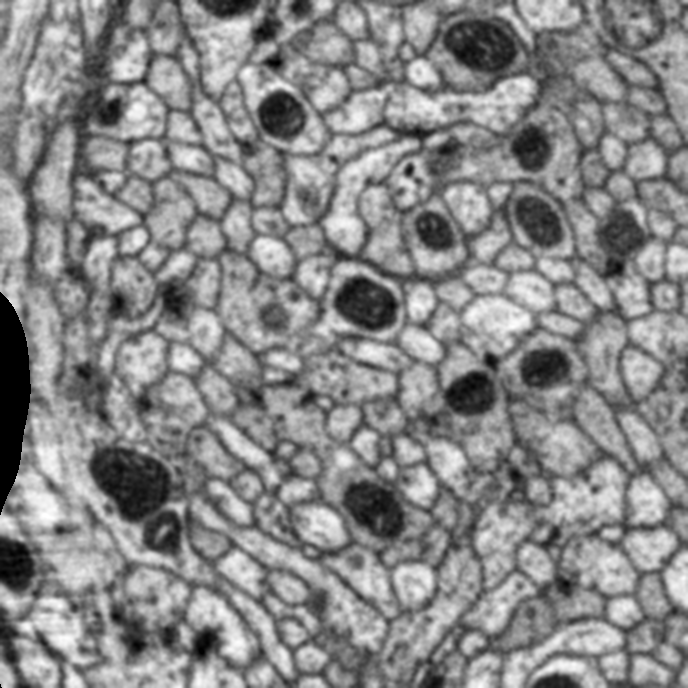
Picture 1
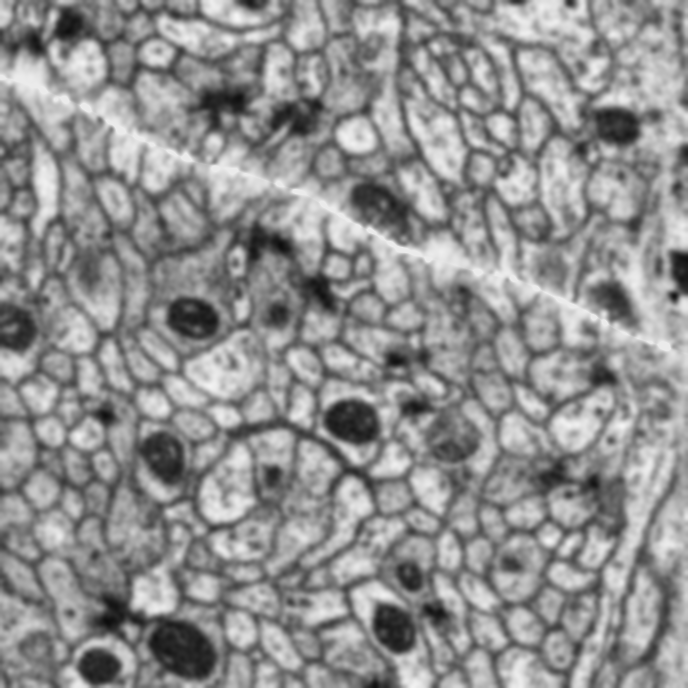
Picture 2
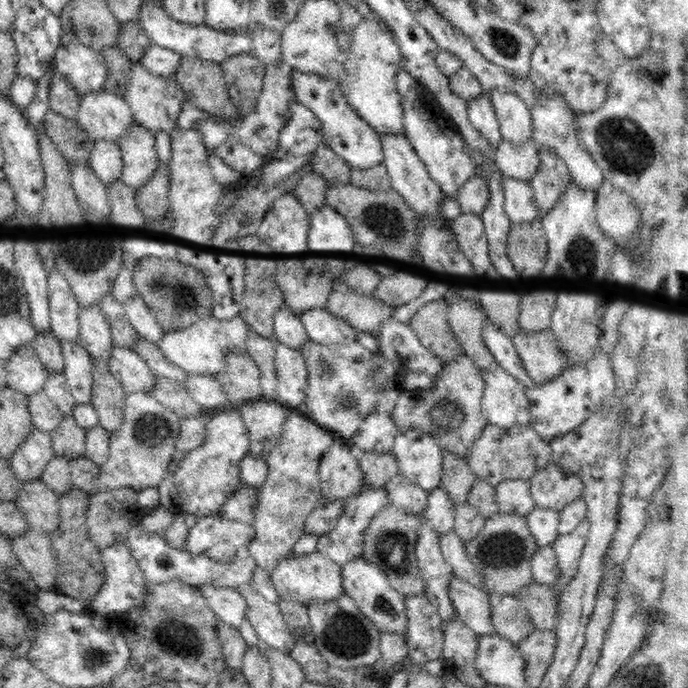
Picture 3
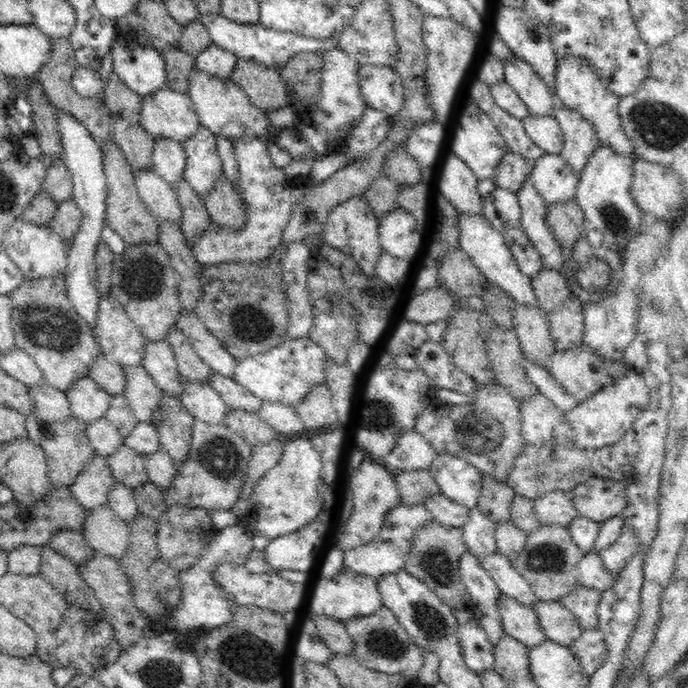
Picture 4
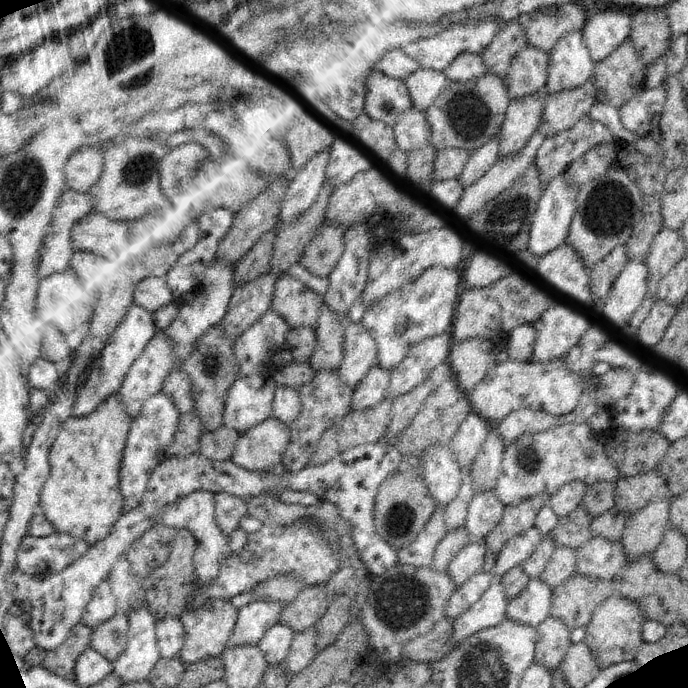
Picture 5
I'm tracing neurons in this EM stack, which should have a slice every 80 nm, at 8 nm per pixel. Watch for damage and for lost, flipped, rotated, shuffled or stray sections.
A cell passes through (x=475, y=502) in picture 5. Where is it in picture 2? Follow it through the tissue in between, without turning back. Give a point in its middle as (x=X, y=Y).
(x=153, y=403)

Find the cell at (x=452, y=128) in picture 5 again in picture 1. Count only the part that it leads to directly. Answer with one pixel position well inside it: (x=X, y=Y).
(x=173, y=209)

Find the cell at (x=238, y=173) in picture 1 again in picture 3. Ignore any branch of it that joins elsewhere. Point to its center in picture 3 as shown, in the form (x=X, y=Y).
(x=440, y=513)

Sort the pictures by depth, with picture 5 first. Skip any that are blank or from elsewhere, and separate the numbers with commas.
5, 3, 4, 2, 1

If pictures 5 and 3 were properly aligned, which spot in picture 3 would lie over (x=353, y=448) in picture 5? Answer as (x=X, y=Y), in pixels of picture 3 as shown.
(x=243, y=278)

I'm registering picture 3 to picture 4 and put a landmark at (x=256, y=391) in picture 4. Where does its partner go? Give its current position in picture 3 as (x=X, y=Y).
(x=188, y=369)

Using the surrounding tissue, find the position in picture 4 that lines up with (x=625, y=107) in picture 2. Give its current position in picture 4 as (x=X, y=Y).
(x=668, y=106)

